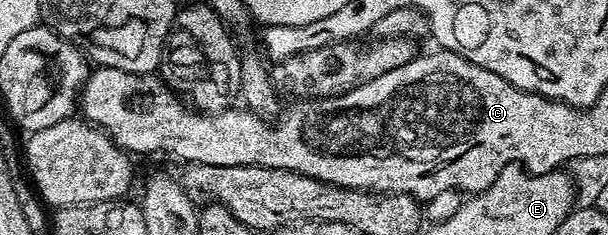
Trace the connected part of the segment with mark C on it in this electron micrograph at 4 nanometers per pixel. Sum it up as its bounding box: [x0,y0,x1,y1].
[79,49,586,200]

